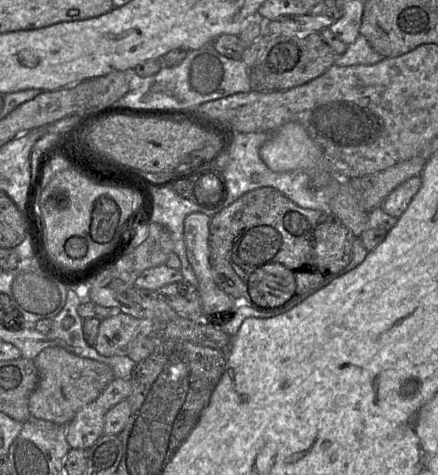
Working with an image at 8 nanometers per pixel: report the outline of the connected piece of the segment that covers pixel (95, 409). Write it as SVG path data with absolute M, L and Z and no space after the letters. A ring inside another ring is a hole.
M93 401L81 408L66 425L66 440L72 449L89 449L102 435L107 410Z

